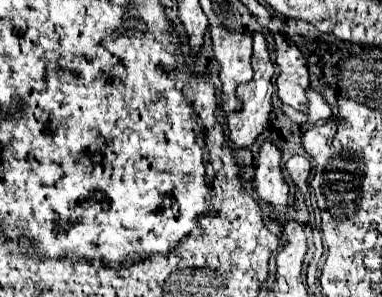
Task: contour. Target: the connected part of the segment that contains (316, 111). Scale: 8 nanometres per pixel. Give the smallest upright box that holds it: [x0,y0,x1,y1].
[307,89,333,125]

